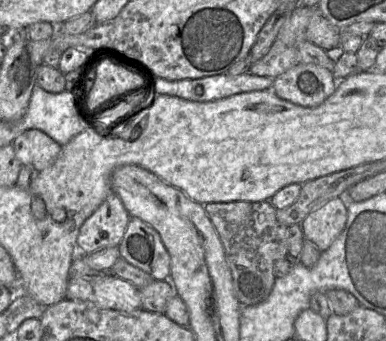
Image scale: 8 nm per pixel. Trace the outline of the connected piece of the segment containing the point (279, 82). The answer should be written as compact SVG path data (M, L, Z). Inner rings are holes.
M300 63L274 78L272 89L283 100L315 108L334 93L337 82L326 68Z

